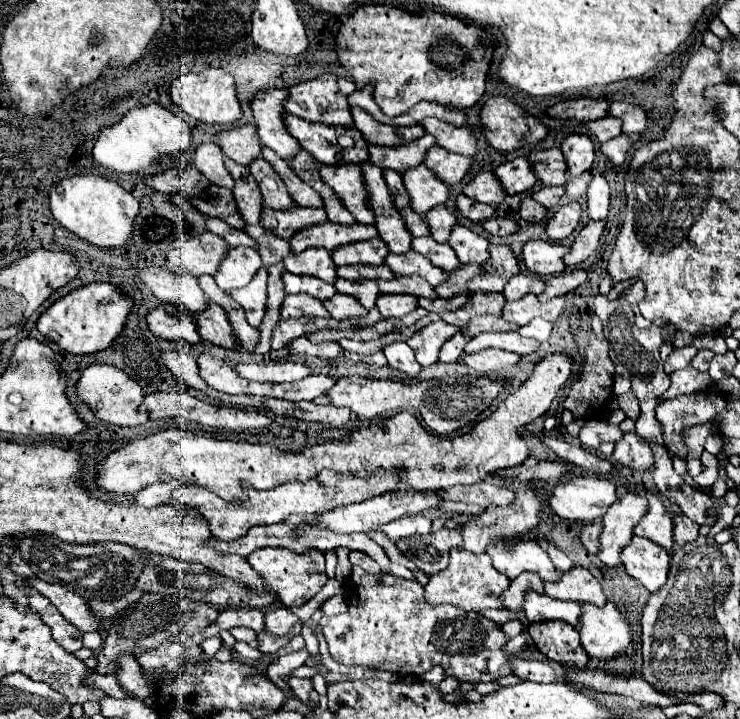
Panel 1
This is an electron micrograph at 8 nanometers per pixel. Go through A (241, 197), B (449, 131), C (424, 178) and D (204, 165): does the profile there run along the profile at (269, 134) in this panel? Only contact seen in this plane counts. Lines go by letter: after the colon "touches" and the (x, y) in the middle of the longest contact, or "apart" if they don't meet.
A: apart
B: apart
C: apart
D: apart

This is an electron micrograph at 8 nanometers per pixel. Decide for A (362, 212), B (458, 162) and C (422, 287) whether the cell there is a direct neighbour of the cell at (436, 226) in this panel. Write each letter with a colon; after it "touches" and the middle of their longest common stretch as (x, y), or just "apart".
A: apart
B: apart
C: apart

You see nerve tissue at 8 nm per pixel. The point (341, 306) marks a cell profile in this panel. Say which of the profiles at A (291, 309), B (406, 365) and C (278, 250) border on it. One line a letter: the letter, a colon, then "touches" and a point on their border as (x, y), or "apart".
A: touches (326, 309)
B: apart
C: apart

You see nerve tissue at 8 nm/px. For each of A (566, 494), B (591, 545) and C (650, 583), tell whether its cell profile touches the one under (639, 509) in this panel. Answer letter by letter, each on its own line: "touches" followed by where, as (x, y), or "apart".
A: touches (610, 506)
B: touches (599, 537)
C: touches (623, 549)

